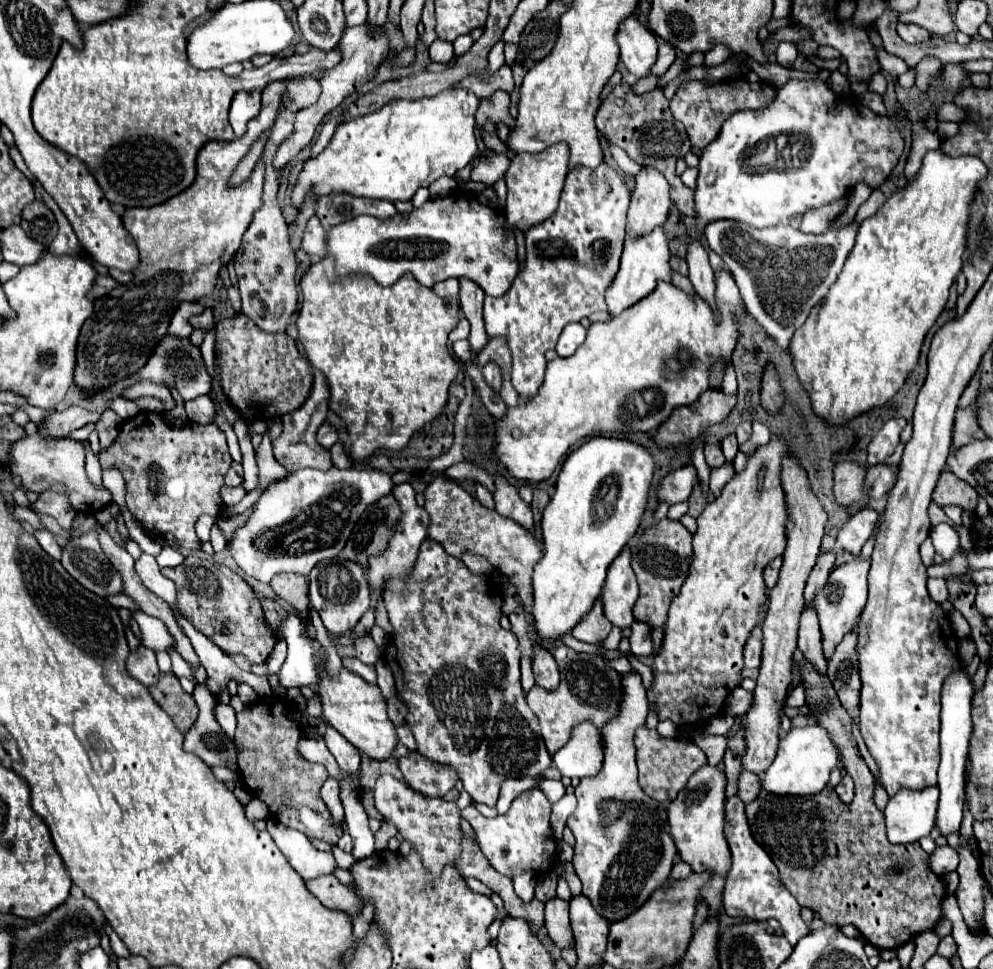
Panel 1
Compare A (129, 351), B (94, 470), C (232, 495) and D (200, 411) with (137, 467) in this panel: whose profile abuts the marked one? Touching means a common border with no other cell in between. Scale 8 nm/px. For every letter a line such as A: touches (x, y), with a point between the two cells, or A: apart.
A: apart
B: touches (99, 462)
C: touches (221, 496)
D: touches (200, 423)

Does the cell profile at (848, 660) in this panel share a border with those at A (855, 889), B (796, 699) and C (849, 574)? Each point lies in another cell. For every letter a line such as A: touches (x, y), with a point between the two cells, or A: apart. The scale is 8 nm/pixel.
A: touches (836, 694)
B: apart
C: touches (839, 642)

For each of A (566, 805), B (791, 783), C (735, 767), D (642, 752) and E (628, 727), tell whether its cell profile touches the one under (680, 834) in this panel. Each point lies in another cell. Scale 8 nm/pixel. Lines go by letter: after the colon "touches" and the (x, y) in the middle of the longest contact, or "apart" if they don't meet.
A: apart
B: apart
C: touches (726, 785)
D: touches (687, 782)
E: touches (669, 833)

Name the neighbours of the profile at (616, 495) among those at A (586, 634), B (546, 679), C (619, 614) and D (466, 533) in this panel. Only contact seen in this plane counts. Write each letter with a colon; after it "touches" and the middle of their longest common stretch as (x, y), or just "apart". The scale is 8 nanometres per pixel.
A: touches (585, 614)
B: touches (541, 644)
C: touches (608, 567)
D: touches (532, 579)

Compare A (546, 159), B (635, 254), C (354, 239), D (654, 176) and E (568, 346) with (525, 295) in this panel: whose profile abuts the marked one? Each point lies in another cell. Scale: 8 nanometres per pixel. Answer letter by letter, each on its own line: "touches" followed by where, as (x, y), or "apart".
A: touches (555, 208)
B: touches (615, 274)
C: touches (510, 285)
D: touches (626, 212)
E: touches (561, 331)

